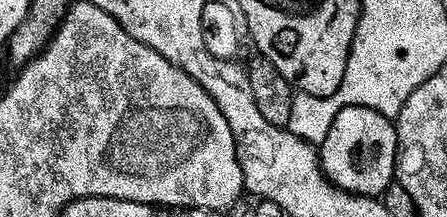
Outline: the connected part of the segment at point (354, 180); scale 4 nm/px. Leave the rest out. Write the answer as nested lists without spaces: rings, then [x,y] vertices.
[[[345,107],[345,111],[337,115],[318,155],[323,173],[332,185],[358,197],[379,199],[397,177],[395,163],[399,159],[399,130],[392,118],[369,107]]]

